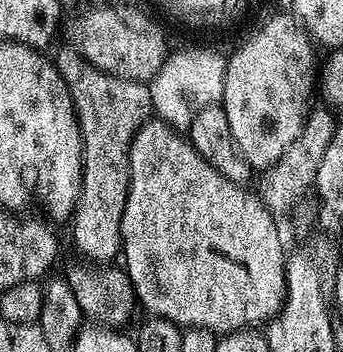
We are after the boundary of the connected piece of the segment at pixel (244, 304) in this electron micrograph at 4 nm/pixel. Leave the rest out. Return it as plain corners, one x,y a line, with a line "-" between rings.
149,118
136,131
128,151
128,197
126,210
122,210
122,264
134,286
141,309
144,307
148,314
161,316
162,319
181,326
209,328
211,332
217,334
239,332
263,325
280,311
286,294
286,270
284,269
286,247
284,248
283,242
280,241
280,228
276,225
279,224
277,217
273,216
271,210
260,201
255,191
247,192
248,190
245,185
230,182
230,178
222,178
222,174
218,174
218,170
214,170
214,166
210,166
210,162
206,162
206,158
202,158
198,150
194,150
192,143
164,120

